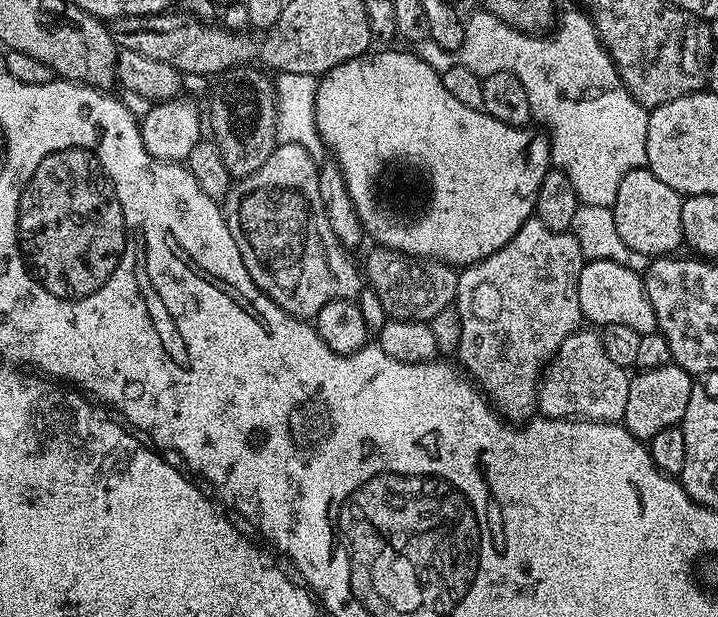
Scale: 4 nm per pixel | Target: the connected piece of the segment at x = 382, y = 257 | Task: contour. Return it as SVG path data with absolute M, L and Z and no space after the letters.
M383 246L375 249L362 260L362 272L366 277L367 287L372 288L378 294L379 301L386 310L386 314L394 320L423 320L430 322L434 314L453 307L456 291L458 290L458 272L451 264L443 264L441 260L430 260L427 258L417 258L405 256L403 252L394 252L391 248Z

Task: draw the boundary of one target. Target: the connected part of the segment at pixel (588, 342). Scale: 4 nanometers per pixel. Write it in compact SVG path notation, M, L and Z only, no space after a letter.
M584 326L572 333L566 342L552 356L540 382L538 393L538 412L540 416L549 416L552 420L597 420L603 424L614 424L623 421L626 410L626 394L630 394L629 369L618 366L606 354L606 346L602 342L601 333L591 327Z

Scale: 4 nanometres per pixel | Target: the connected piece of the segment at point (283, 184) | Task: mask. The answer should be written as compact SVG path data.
M277 143L275 150L254 174L235 181L228 189L228 196L222 201L228 229L234 234L238 254L246 262L250 278L272 301L291 316L315 318L326 302L335 300L356 300L362 287L362 272L352 261L353 253L345 248L334 234L328 213L324 211L320 189L321 169L316 168L313 153L301 144Z

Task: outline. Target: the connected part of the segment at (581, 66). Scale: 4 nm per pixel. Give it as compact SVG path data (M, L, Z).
M479 11L467 17L464 25L465 40L458 53L459 63L481 77L487 72L514 74L514 78L526 86L533 121L547 131L553 165L568 175L580 203L611 208L614 198L618 198L618 186L622 186L622 178L626 178L630 170L645 167L648 158L646 134L649 109L643 108L632 97L630 90L626 90L591 19L583 11L568 12L565 16L563 13L554 30L547 34L533 34L512 28L492 12Z

